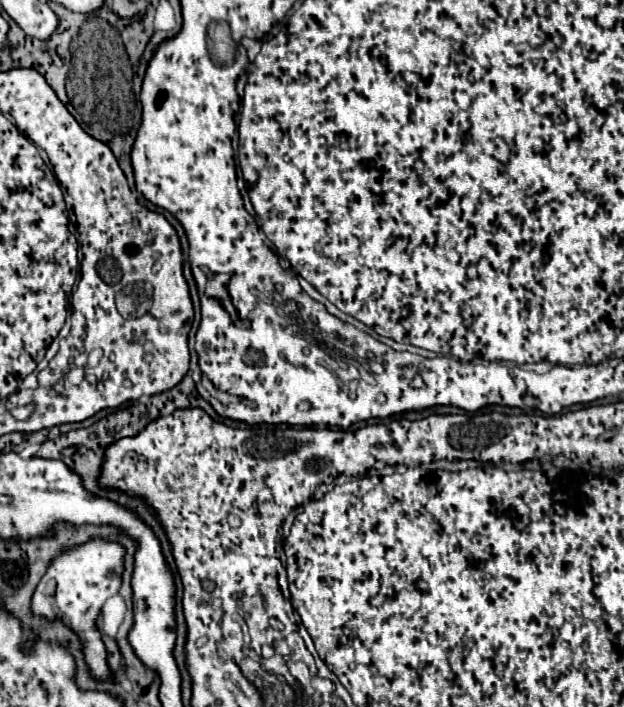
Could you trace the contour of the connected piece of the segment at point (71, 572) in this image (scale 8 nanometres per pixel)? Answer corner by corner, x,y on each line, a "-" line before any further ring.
92,539
80,547
72,547
70,551
62,553
60,557
56,557
50,563
50,567
48,567
44,579
38,583
38,587
32,595
32,603
30,603
30,611
36,617
44,617
48,621
54,621
54,619
72,621
70,629
82,641
82,653
84,653
88,671
98,681
114,681
114,675
112,675
108,659
106,659
108,657
106,645
102,641
102,633
100,633
96,621
100,617
100,609
106,603
106,599
116,595
120,589
122,557
124,557
122,545
106,543
100,539

